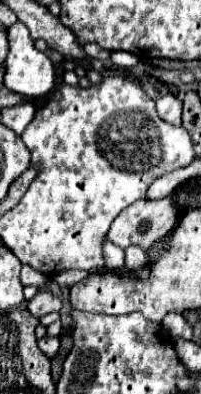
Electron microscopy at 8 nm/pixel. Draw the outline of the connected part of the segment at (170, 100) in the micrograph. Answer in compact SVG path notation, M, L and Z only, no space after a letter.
M165 95L157 101L157 113L171 125L181 125L181 101L175 95Z

